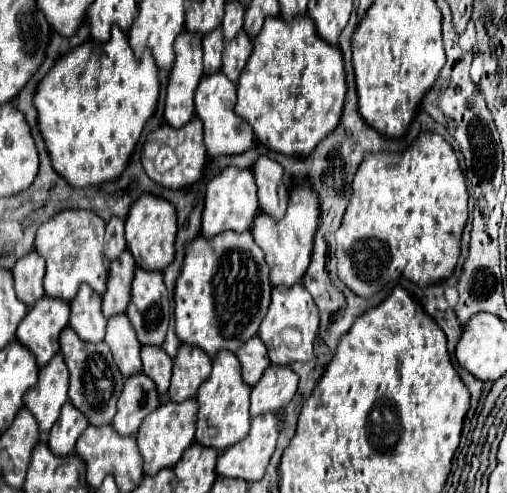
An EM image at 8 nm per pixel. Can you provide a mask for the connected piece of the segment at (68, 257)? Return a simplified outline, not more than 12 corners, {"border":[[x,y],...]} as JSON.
{"border":[[66,209],[38,227],[48,297],[106,291],[104,221]]}

